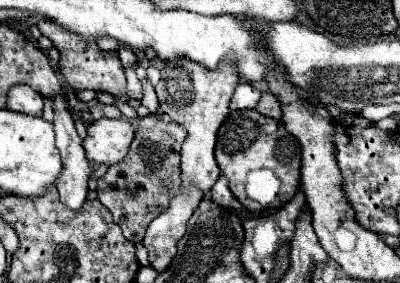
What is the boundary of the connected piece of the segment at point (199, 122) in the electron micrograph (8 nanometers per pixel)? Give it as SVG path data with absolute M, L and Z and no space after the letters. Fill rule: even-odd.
M193 60L165 62L155 92L159 98L159 110L169 114L173 122L183 124L187 130L187 138L181 148L183 184L195 184L203 192L207 192L217 182L221 172L213 156L215 140L217 140L219 126L229 114L229 102L237 84L239 84L239 76L237 72L233 72L233 64L229 64L229 60L225 60L225 64L221 64L221 68L215 70L201 68L201 64L193 64Z

